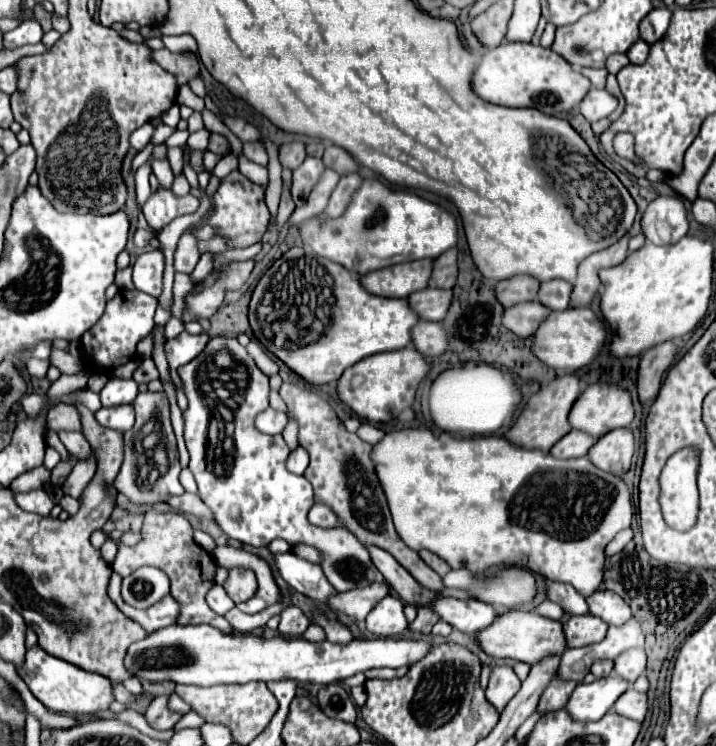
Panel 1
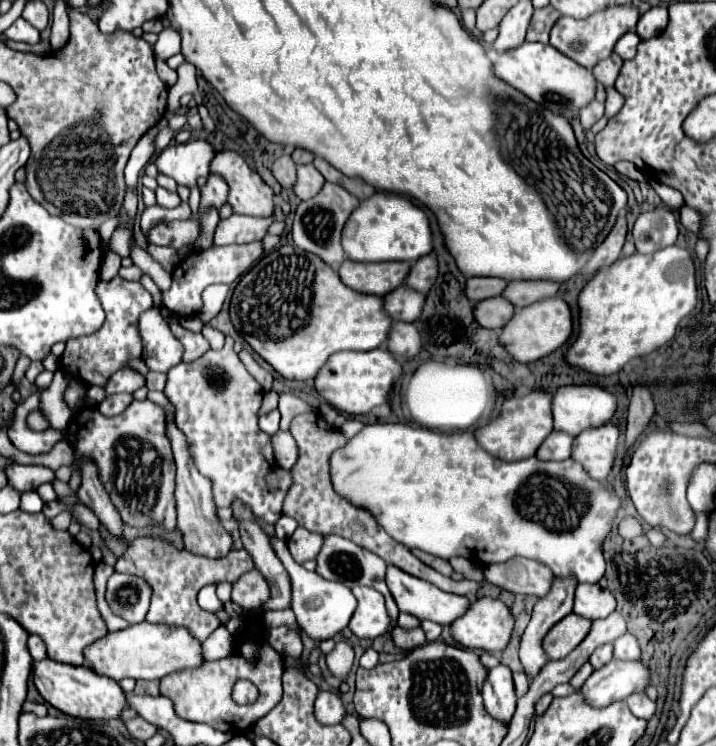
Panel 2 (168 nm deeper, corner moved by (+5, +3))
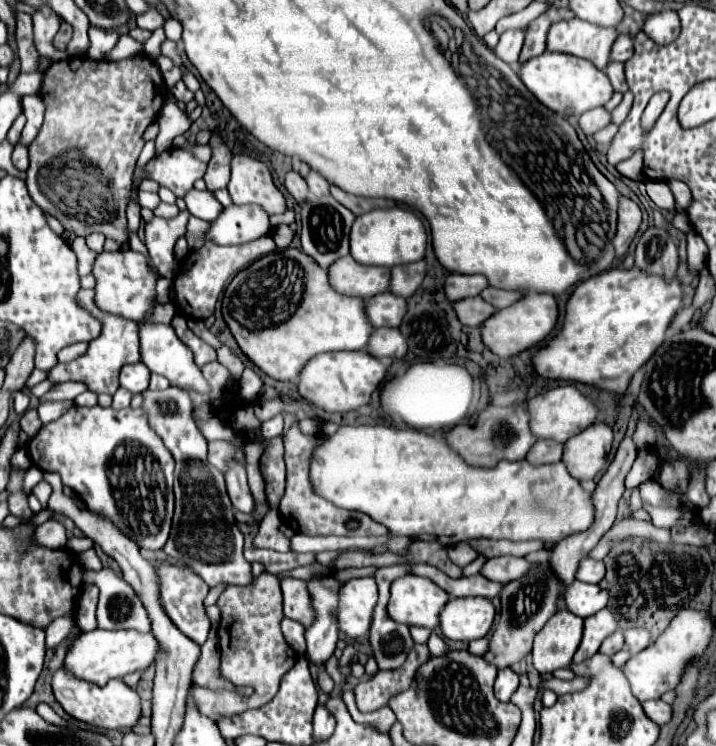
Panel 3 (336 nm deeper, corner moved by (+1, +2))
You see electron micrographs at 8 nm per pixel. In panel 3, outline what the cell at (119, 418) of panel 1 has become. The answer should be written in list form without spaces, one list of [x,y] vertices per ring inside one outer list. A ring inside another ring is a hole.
[[[119,388],[115,394],[113,394],[113,404],[111,404],[111,408],[115,408],[115,410],[121,410],[121,408],[127,408],[129,404],[131,404],[131,392],[129,390],[123,390],[123,388]]]

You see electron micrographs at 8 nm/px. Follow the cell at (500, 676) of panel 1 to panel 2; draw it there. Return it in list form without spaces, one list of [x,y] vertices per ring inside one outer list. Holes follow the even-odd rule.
[[[497,665],[489,671],[489,677],[485,679],[483,685],[483,699],[485,699],[485,709],[489,715],[497,717],[499,721],[509,723],[513,709],[517,705],[515,689],[513,689],[513,679],[511,679],[511,669],[505,665]]]

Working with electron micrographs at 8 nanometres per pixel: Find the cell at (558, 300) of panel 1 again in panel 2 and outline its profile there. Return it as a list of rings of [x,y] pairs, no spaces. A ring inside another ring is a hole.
[[[509,281],[501,295],[519,309],[523,305],[531,305],[533,301],[557,295],[557,289],[559,285],[553,281]]]

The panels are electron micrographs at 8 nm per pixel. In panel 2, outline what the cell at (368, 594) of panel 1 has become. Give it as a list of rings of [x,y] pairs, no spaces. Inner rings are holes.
[[[273,535],[271,537],[271,547],[277,553],[277,557],[281,559],[281,563],[285,565],[285,569],[289,571],[289,577],[291,577],[291,583],[293,583],[291,609],[297,617],[297,623],[299,623],[301,631],[305,631],[309,635],[309,639],[313,639],[313,641],[325,641],[325,639],[335,637],[339,631],[343,631],[349,625],[349,617],[353,615],[353,609],[357,605],[351,589],[341,585],[341,583],[321,579],[315,571],[303,569],[303,565],[293,561],[293,557],[291,557],[283,539],[277,539]]]

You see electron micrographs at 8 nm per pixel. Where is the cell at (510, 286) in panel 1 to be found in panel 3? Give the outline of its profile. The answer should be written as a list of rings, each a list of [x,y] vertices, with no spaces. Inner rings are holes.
[[[451,274],[445,280],[445,294],[451,302],[459,302],[469,296],[479,296],[481,290],[489,286],[487,278],[481,274],[475,276],[463,276],[463,274]]]

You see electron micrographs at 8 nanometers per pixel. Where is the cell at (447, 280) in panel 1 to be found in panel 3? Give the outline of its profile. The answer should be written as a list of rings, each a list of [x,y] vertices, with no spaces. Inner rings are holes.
[[[419,260],[419,262],[413,262],[413,264],[393,266],[391,268],[391,286],[389,286],[389,290],[397,296],[409,298],[421,286],[425,274],[427,274],[425,260]]]

